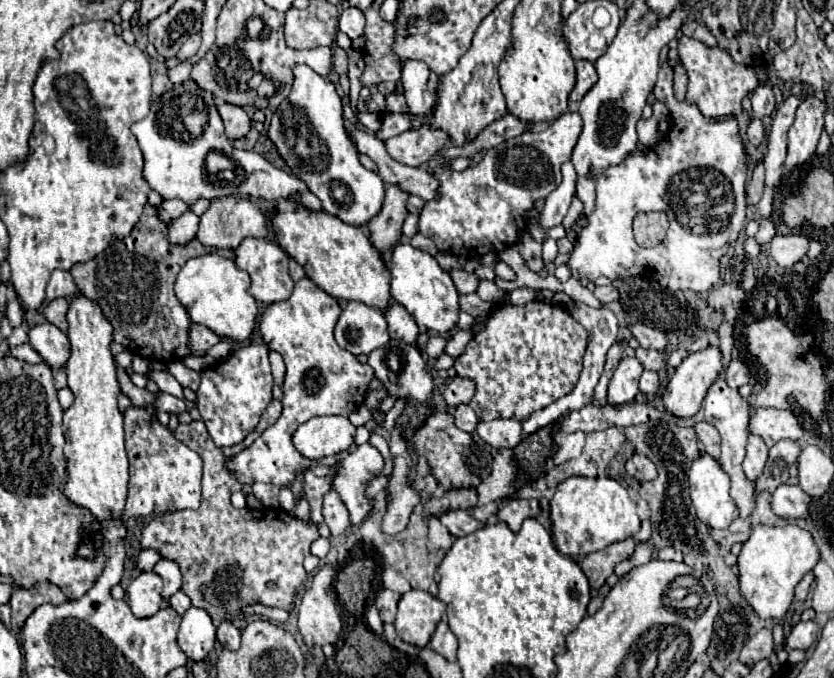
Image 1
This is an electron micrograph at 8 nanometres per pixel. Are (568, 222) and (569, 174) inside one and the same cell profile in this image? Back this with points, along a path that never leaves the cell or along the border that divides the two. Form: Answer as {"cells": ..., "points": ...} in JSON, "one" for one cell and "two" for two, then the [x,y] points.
{"cells":"two","points":[[561,225],[575,196]]}

